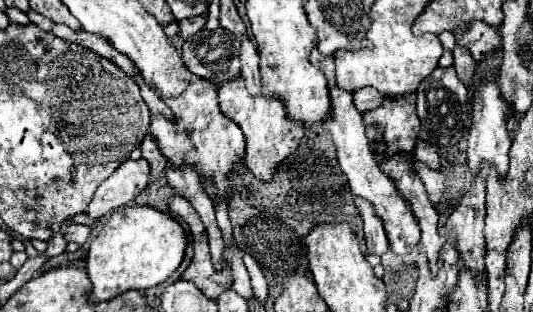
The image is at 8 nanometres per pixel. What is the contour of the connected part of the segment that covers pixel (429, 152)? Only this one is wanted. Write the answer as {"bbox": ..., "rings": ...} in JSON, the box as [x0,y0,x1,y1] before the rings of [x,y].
{"bbox":[414,141,440,169],"rings":[[[420,141],[420,143],[416,145],[414,157],[416,157],[418,161],[424,161],[430,169],[440,169],[440,157],[438,157],[436,149],[434,149],[430,143],[426,145],[424,141]]]}

